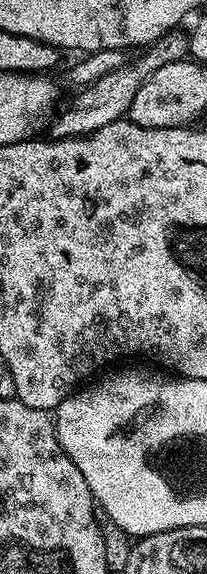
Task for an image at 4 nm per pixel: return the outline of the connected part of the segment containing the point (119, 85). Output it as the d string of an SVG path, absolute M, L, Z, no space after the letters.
M170 31L156 43L151 43L136 60L125 61L114 72L102 76L90 86L83 87L79 94L52 122L49 134L55 138L76 138L80 135L90 134L98 128L112 124L116 120L125 117L131 108L138 90L145 84L149 76L167 63L173 63L185 59L189 53L189 35L187 33Z

